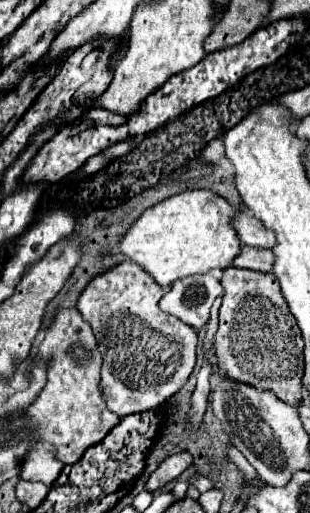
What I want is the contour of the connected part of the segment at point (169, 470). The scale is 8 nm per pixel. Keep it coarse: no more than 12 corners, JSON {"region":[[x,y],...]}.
{"region":[[176,453],[146,481],[146,491],[162,489],[192,465],[190,453]]}

